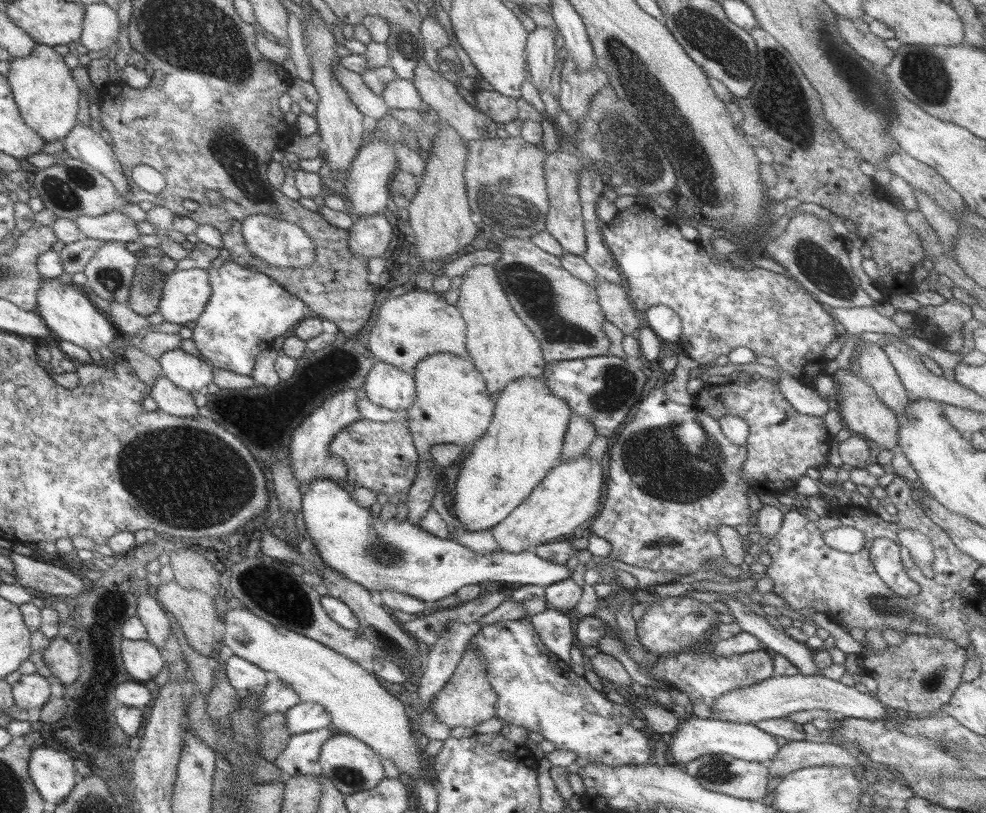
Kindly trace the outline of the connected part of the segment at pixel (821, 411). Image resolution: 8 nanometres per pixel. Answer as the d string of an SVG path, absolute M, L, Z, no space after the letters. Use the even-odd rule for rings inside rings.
M779 368L777 370L780 374L778 386L781 395L796 409L796 412L823 418L824 414L835 405L834 402L824 399L818 391L804 384L800 379L786 375L786 372Z

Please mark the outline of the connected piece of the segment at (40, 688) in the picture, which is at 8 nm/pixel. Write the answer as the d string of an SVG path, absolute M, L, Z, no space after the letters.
M39 673L21 675L12 686L12 695L16 710L41 710L51 698L50 683Z

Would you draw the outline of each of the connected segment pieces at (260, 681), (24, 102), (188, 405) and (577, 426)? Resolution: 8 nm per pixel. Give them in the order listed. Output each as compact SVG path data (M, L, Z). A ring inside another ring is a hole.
M234 655L224 662L223 669L228 682L240 696L248 691L261 691L271 677L250 661Z
M36 43L30 56L9 60L7 81L19 116L26 127L46 143L64 140L77 125L78 98L81 90L72 78L72 70L64 62L63 56L52 46Z
M156 377L156 381L150 389L151 393L149 395L152 396L152 400L156 402L162 412L182 418L199 416L192 395L167 378Z
M572 416L566 435L564 435L560 463L574 460L585 454L594 438L597 438L594 424L590 424L590 420L586 420L582 416Z

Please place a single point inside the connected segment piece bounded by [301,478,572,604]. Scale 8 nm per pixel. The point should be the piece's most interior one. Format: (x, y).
(378, 555)

